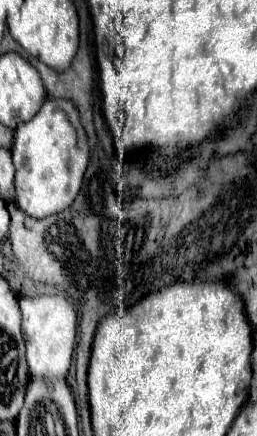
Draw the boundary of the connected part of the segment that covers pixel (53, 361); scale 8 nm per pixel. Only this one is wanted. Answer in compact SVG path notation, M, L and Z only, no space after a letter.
M22 297L22 337L26 341L26 361L32 379L62 379L66 377L76 347L76 317L74 307L64 297Z

